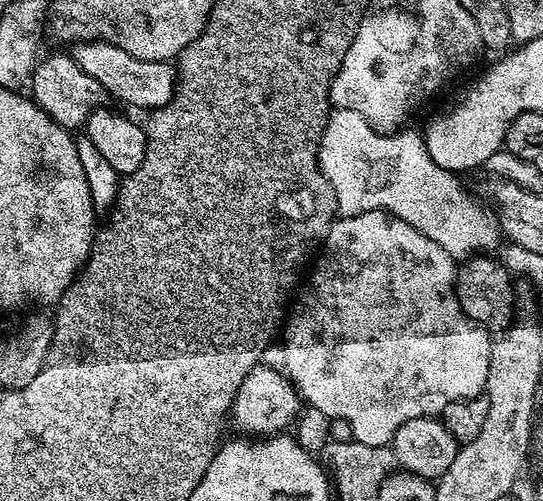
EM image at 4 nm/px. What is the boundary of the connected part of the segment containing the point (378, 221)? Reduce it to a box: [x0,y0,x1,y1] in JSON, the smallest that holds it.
[281,209,491,447]

